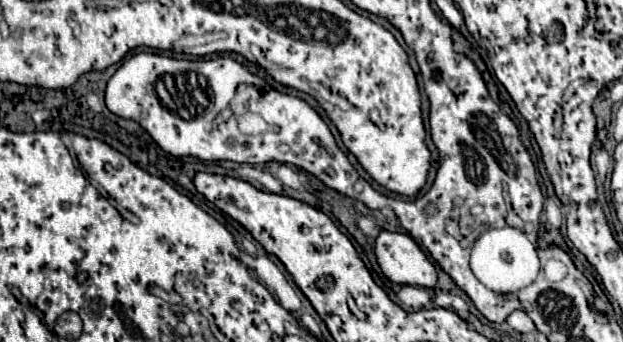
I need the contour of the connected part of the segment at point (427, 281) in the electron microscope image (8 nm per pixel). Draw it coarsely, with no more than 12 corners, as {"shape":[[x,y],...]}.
{"shape":[[381,231],[375,255],[399,285],[435,287],[437,269],[405,233]]}

